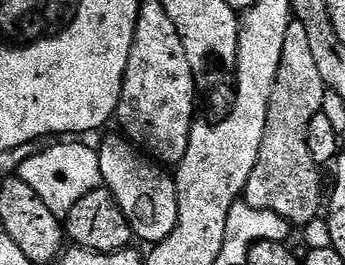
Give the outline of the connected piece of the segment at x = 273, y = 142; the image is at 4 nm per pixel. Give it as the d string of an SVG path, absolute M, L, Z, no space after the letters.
M295 22L289 24L286 30L286 42L282 46L282 58L280 59L280 74L276 78L276 86L272 89L272 99L270 108L273 113L280 116L292 116L300 108L300 103L304 100L304 113L297 120L276 120L270 118L266 122L266 130L262 138L262 146L258 154L258 162L248 179L248 185L244 187L243 203L249 204L258 210L270 210L274 214L287 220L289 225L308 224L316 215L321 215L322 200L320 204L320 172L321 169L310 158L310 150L306 150L306 126L308 117L321 111L325 107L324 96L326 89L322 78L318 74L318 68L314 66L314 54L310 51L310 38L306 38L306 30Z

